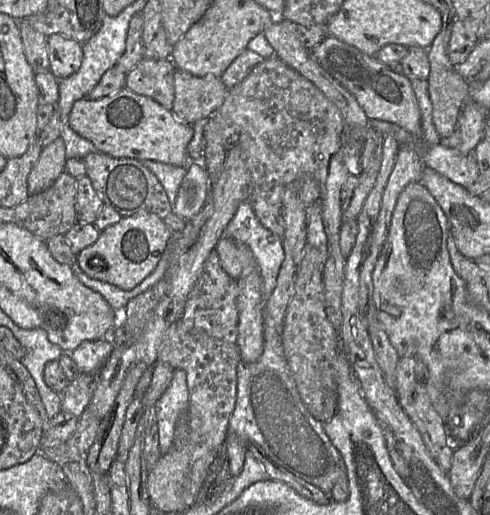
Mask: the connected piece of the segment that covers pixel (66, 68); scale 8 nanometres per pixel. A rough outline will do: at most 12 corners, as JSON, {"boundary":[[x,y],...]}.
{"boundary":[[60,34],[47,38],[56,79],[77,72],[82,44]]}

